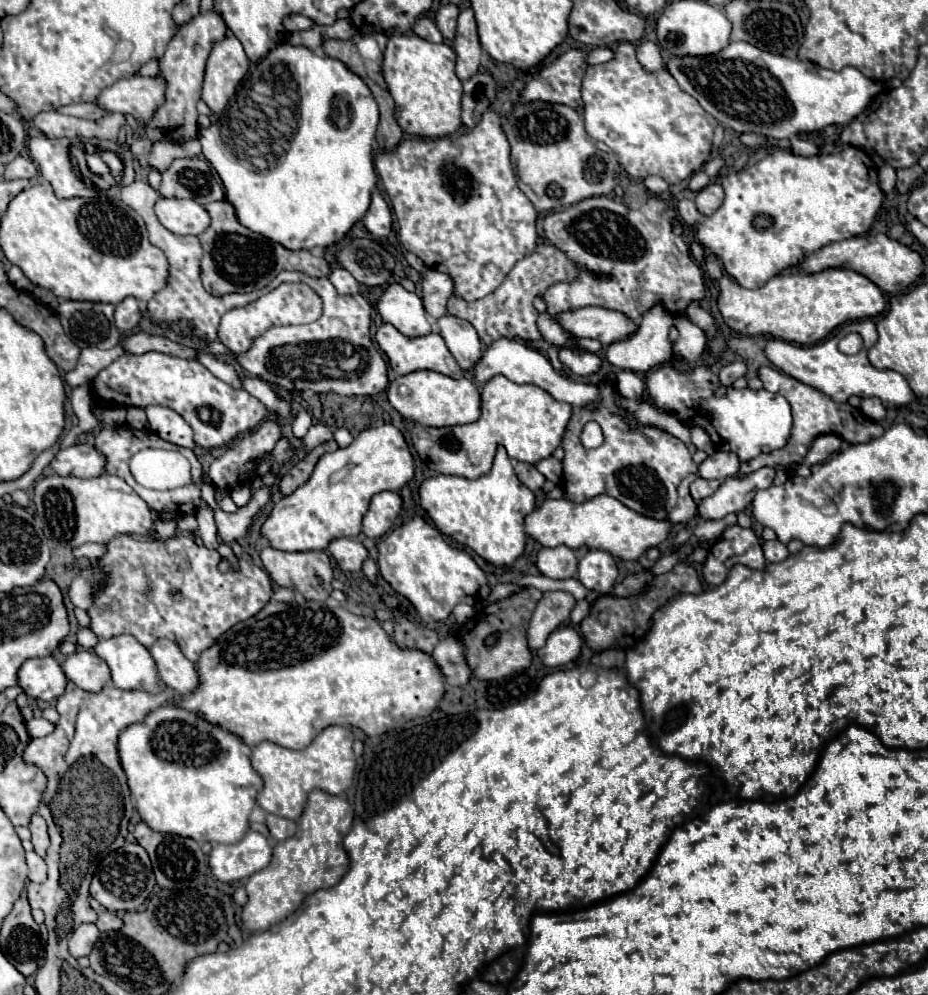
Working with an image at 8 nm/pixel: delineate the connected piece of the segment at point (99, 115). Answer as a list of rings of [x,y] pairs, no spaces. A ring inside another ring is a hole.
[[[77,103],[77,105],[67,105],[67,107],[59,107],[59,113],[65,115],[73,115],[73,117],[81,117],[81,119],[103,119],[103,115],[109,115],[107,111],[103,111],[103,107],[95,105],[95,103]]]

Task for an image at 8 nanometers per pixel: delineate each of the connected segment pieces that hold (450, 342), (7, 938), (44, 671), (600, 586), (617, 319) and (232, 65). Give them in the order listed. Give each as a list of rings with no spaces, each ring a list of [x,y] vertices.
[[[445,315],[437,319],[437,325],[459,367],[467,371],[467,367],[471,367],[471,363],[475,363],[475,359],[479,359],[481,355],[481,341],[475,327],[455,315]]]
[[[25,893],[17,899],[11,913],[3,919],[1,949],[11,965],[15,965],[17,971],[25,977],[33,975],[45,957],[45,945],[39,939],[39,925],[33,921]]]
[[[49,655],[25,661],[19,669],[19,685],[29,697],[53,701],[59,695],[63,695],[67,677],[63,675],[59,661],[53,655]]]
[[[591,549],[579,561],[579,581],[591,591],[599,591],[599,593],[611,591],[617,575],[619,575],[617,561],[607,551]]]
[[[581,307],[555,315],[555,321],[573,337],[597,339],[603,345],[611,345],[631,335],[637,325],[619,311],[603,307]]]
[[[227,35],[223,41],[215,43],[207,59],[205,81],[201,89],[201,99],[209,105],[213,113],[225,109],[227,101],[233,97],[247,69],[249,69],[249,59],[239,39],[235,39],[235,35]]]

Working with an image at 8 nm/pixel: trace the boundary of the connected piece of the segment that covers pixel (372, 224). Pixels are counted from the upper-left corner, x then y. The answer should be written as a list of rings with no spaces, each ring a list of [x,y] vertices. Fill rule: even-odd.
[[[377,189],[371,191],[371,207],[369,207],[367,215],[363,217],[363,223],[365,223],[367,231],[375,237],[383,237],[383,235],[391,233],[393,215],[391,215],[387,201],[383,199],[383,195]]]

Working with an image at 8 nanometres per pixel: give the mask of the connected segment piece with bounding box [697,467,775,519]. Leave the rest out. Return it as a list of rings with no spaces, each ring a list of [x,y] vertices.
[[[763,467],[743,479],[729,477],[711,497],[697,505],[697,515],[701,519],[723,519],[729,513],[739,513],[753,503],[757,491],[773,485],[773,477],[775,471],[771,467]]]

